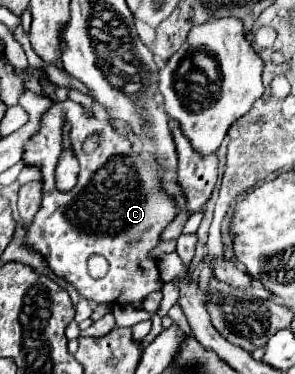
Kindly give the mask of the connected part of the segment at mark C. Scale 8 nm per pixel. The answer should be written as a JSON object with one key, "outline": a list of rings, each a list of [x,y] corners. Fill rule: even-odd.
{"outline":[[[64,100],[62,104],[52,106],[46,116],[42,116],[42,128],[38,128],[38,132],[34,134],[34,138],[30,138],[28,146],[22,150],[22,162],[26,166],[36,166],[36,162],[40,164],[40,172],[42,172],[42,204],[38,214],[34,216],[32,224],[26,228],[26,236],[24,236],[24,246],[28,250],[38,252],[46,262],[48,268],[64,278],[66,282],[70,282],[78,294],[86,300],[92,302],[102,302],[102,304],[132,304],[132,302],[142,302],[150,292],[160,290],[162,288],[162,280],[160,280],[160,272],[154,260],[148,258],[148,252],[158,246],[160,242],[160,234],[162,230],[174,220],[174,198],[166,196],[164,190],[158,184],[158,164],[150,158],[144,158],[140,154],[134,154],[132,144],[128,142],[128,138],[120,136],[112,124],[108,124],[106,120],[98,120],[88,118],[82,110],[80,104],[72,102],[72,100]],[[62,118],[68,118],[72,122],[72,132],[70,138],[78,140],[78,160],[80,160],[80,176],[78,176],[78,186],[72,188],[70,192],[62,194],[56,190],[54,186],[54,168],[56,162],[60,158],[60,150],[62,150]],[[96,134],[98,136],[98,146],[86,154],[82,150],[82,144],[88,136]],[[92,254],[100,254],[106,256],[110,268],[108,274],[104,278],[94,280],[88,274],[88,258]]]}

